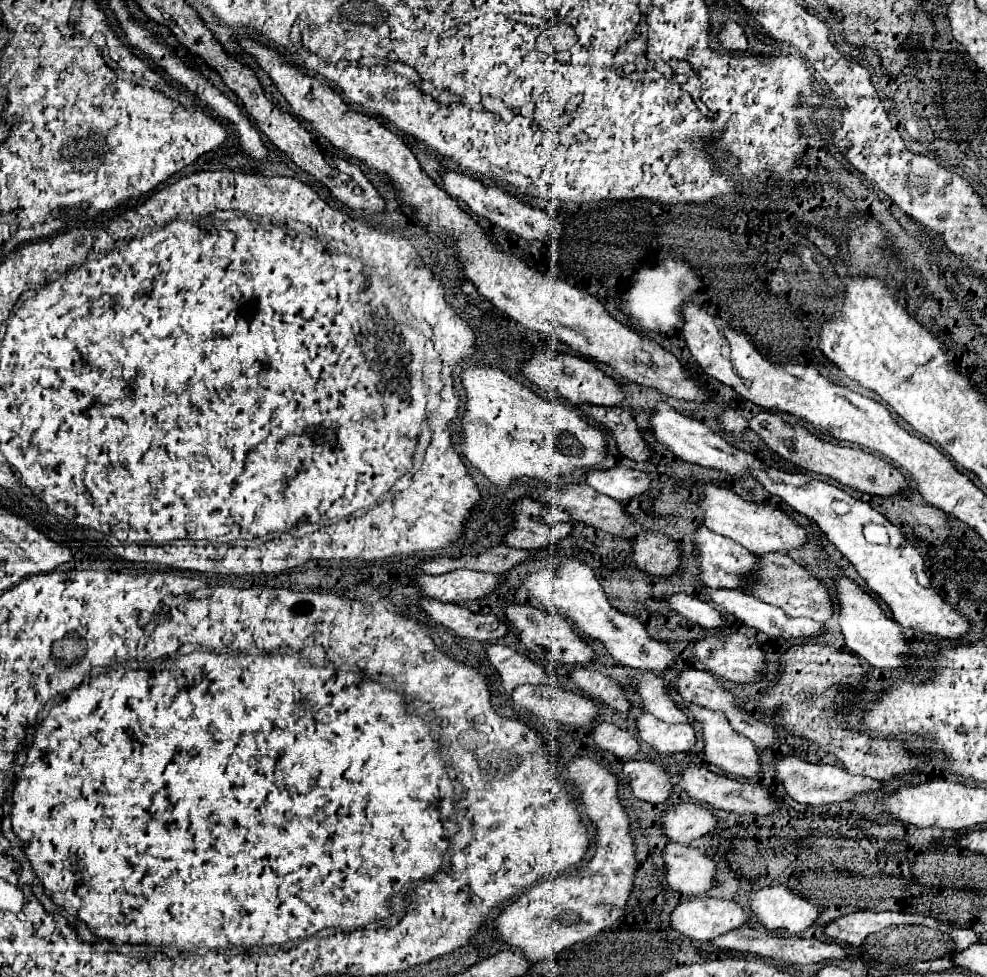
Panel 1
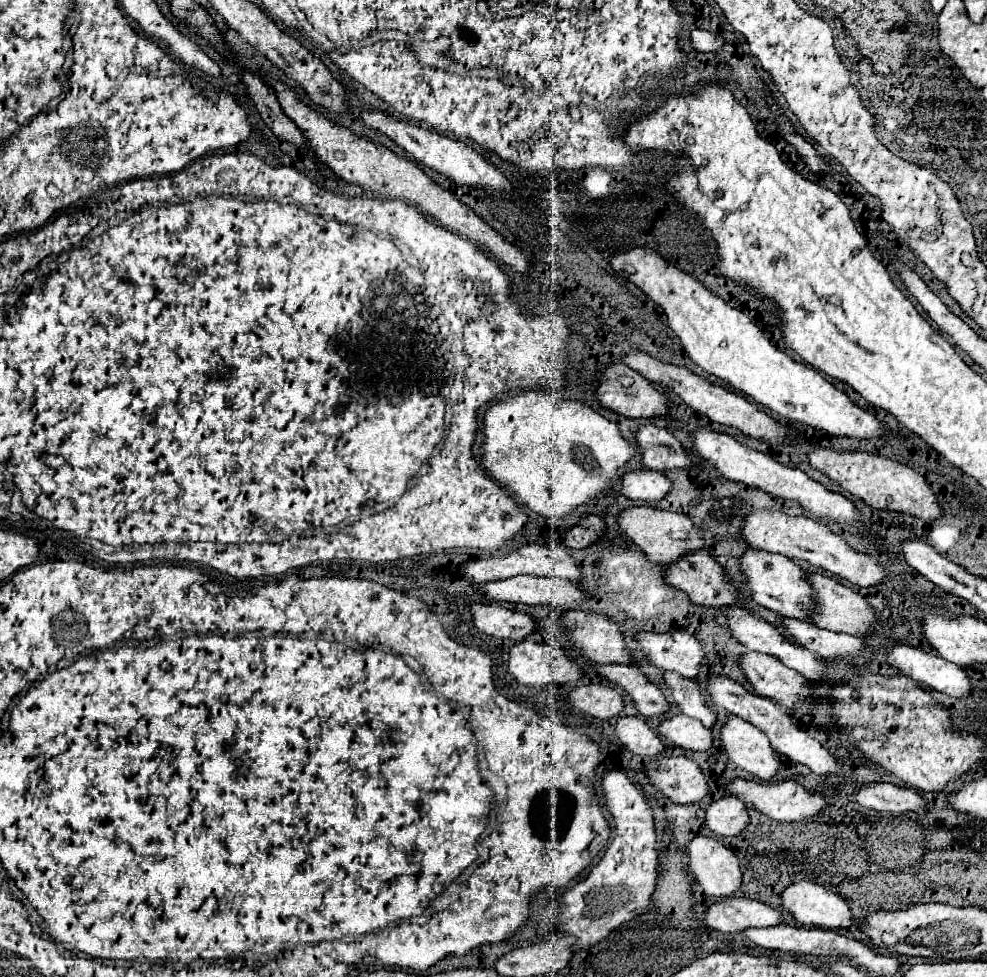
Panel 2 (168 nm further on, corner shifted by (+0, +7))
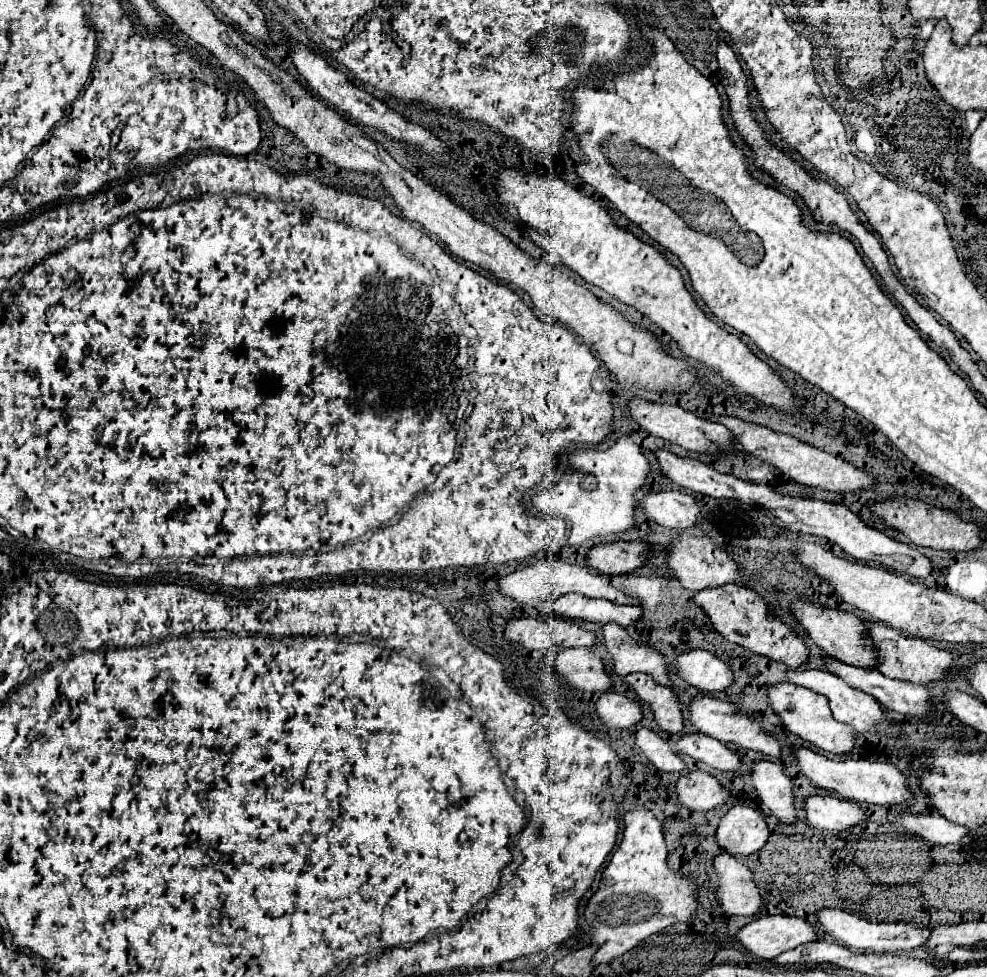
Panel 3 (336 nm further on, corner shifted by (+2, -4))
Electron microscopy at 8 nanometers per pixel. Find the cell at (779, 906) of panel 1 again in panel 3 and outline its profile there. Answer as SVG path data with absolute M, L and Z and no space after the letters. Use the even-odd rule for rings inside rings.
M822 908L820 912L816 912L820 926L826 934L834 936L836 942L844 944L844 946L852 946L854 950L860 952L890 952L890 954L898 954L898 952L906 952L906 950L914 950L924 946L924 942L930 936L930 928L924 924L904 924L904 922L868 922L864 918L852 916L844 910L830 910L830 908Z

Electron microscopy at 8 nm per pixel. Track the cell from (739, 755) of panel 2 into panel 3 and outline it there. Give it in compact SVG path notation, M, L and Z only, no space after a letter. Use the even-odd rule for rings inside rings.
M754 762L752 780L762 804L772 810L772 814L782 824L796 824L798 812L794 806L792 780L784 774L782 764L776 762Z

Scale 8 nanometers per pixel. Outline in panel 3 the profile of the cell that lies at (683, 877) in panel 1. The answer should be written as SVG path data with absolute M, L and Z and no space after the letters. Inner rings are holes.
M728 852L716 856L714 866L720 878L718 898L726 914L754 916L764 910L764 898L760 896L748 866Z

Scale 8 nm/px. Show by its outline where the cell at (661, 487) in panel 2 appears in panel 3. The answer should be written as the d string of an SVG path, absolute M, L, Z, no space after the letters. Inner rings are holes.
M684 492L646 494L642 510L650 520L672 530L686 530L700 522L700 502Z

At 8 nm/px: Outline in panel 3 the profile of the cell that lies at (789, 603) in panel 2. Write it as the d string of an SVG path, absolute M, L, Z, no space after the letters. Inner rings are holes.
M802 600L794 602L794 616L806 628L808 636L824 648L832 658L844 660L844 664L856 664L858 668L878 668L878 654L876 646L870 640L868 626L856 618L854 614L844 614L838 610L824 610L816 604L808 604Z

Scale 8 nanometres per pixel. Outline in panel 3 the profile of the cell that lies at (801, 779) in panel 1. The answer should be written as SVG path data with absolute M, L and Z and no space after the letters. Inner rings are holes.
M904 812L898 820L894 820L894 824L902 824L908 832L918 834L924 840L934 842L934 844L942 844L942 846L956 844L964 836L970 834L970 830L966 826L952 824L938 814L918 814L918 816L914 816L914 814Z

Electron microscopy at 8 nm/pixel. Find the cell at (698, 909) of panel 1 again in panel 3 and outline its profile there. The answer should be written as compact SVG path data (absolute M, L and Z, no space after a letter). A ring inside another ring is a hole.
M760 916L740 928L738 940L754 956L774 960L784 950L792 950L806 942L816 942L820 936L804 918Z

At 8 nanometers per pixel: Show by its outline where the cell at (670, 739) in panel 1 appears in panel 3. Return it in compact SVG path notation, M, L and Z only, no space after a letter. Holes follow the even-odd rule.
M696 732L696 734L684 734L676 740L676 748L680 754L690 756L706 766L712 766L716 770L734 772L740 768L740 754L726 748L722 742Z

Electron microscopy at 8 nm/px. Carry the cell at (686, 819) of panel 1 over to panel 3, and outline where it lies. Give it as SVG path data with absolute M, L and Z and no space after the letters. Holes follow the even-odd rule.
M752 806L730 808L718 826L716 840L722 850L732 856L750 856L762 850L768 842L770 830L762 812Z

